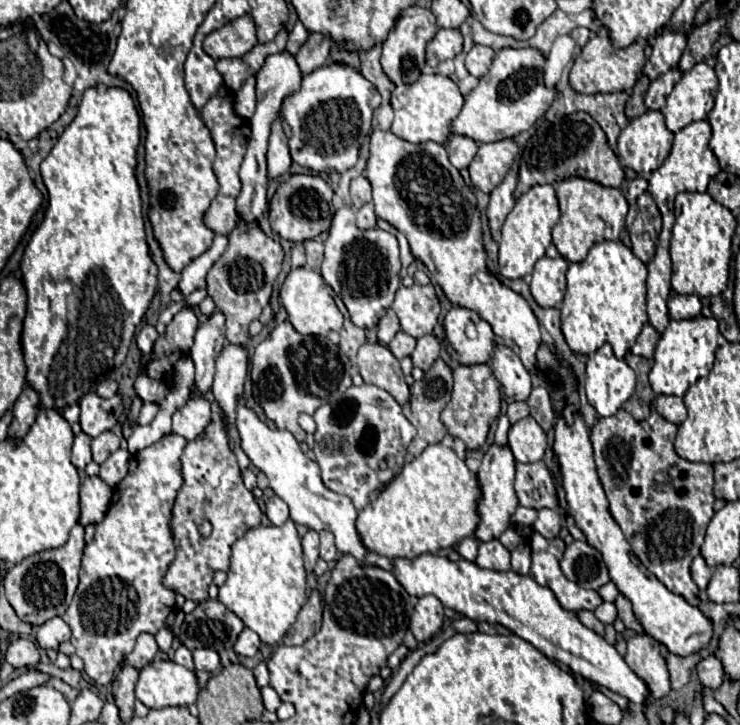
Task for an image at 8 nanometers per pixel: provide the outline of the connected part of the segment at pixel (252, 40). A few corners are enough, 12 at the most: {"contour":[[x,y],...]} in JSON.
{"contour":[[251,16],[211,32],[203,48],[213,60],[247,54],[257,36]]}

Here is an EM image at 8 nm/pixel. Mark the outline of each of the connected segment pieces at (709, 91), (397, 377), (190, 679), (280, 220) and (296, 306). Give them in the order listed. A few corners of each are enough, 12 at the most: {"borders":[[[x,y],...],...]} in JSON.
{"borders":[[[705,62],[685,72],[661,114],[671,132],[705,120],[717,90]],[[383,344],[357,354],[365,384],[387,390],[401,406],[409,386]],[[145,664],[135,696],[147,708],[195,704],[195,672]],[[289,176],[269,204],[283,240],[329,232],[333,190],[321,176]],[[291,268],[281,304],[299,334],[339,332],[343,314],[319,272]]]}

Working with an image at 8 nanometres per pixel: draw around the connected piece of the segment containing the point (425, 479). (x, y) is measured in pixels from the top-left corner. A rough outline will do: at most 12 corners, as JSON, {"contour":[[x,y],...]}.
{"contour":[[427,446],[357,528],[379,556],[437,554],[477,528],[477,476]]}

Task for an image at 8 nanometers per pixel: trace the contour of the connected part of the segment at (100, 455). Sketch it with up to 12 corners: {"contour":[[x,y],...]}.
{"contour":[[113,432],[93,438],[93,460],[103,464],[115,450],[119,438]]}

